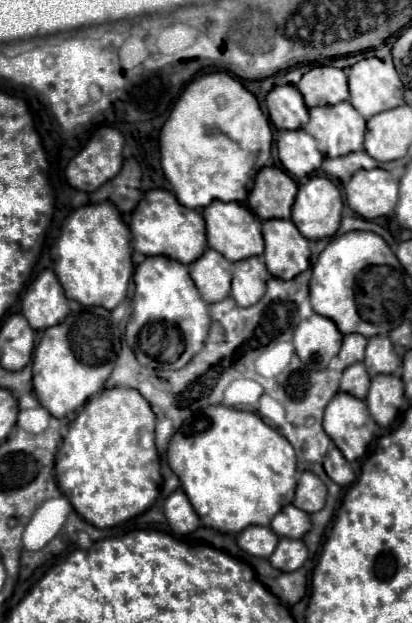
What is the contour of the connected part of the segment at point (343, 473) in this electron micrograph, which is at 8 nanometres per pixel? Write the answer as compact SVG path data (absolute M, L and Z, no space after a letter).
M335 446L329 448L329 452L323 460L323 466L325 466L325 472L329 474L329 478L337 484L351 484L355 480L355 472L353 472L351 464L345 460L345 456Z

